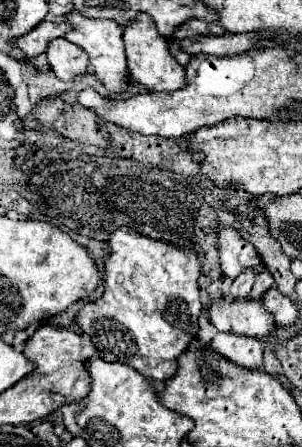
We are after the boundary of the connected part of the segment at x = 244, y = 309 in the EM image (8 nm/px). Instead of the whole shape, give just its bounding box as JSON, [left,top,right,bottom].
[208,298,276,338]

